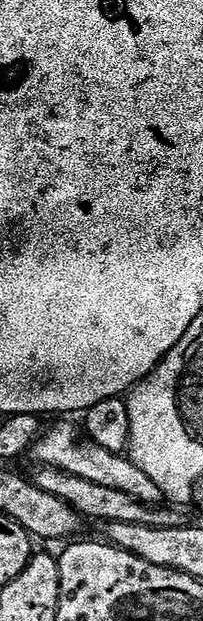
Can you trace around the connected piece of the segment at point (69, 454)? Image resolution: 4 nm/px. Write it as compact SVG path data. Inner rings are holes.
M60 419L52 430L41 432L40 438L32 446L31 456L40 460L41 466L50 469L61 469L67 473L78 475L78 479L87 479L89 483L99 483L101 487L110 487L114 491L126 491L135 501L140 501L144 505L159 506L162 501L162 494L158 483L142 471L127 456L106 451L106 447L98 447L79 428L71 425L71 420Z

